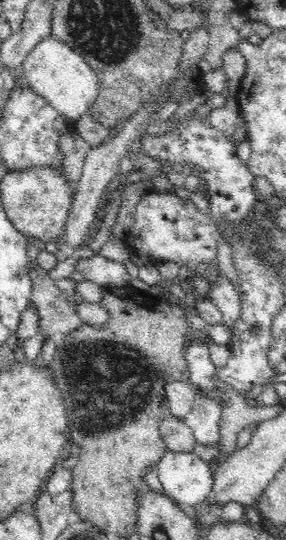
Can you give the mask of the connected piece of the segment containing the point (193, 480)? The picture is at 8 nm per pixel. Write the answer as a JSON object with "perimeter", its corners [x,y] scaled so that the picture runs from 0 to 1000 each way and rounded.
{"perimeter":[[[584,833],[549,857],[552,885],[570,898],[573,913],[626,935],[699,935],[738,917],[748,898],[741,870],[745,863],[713,856],[678,835],[608,839]]]}

